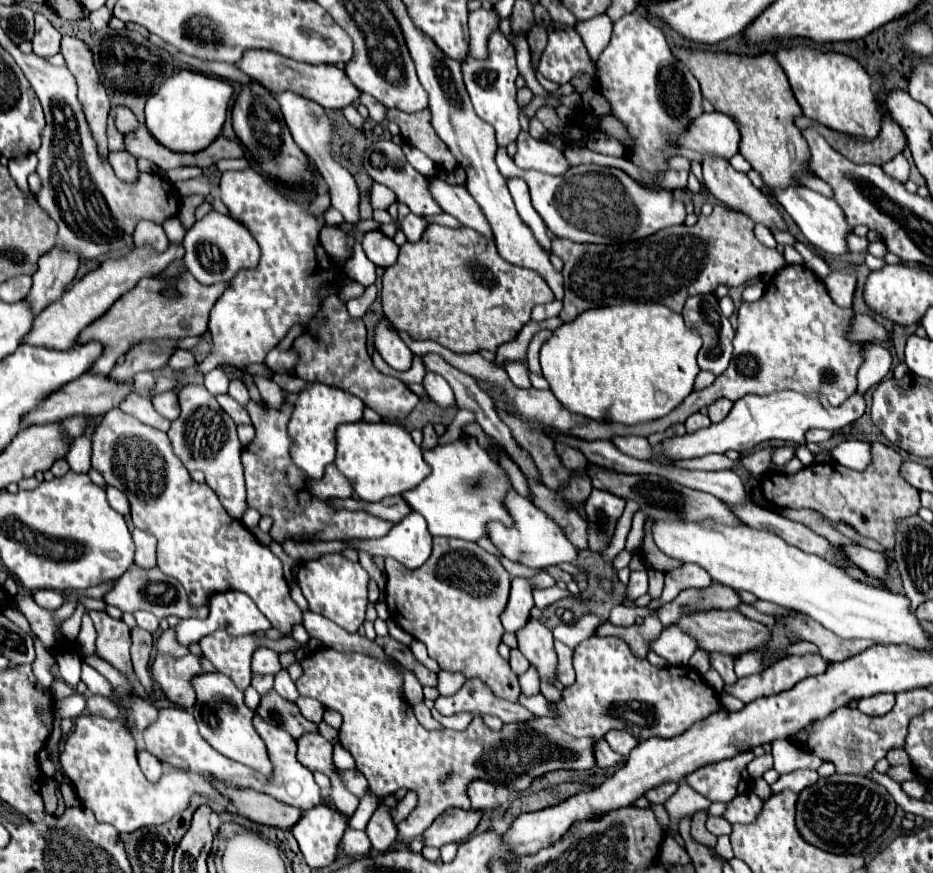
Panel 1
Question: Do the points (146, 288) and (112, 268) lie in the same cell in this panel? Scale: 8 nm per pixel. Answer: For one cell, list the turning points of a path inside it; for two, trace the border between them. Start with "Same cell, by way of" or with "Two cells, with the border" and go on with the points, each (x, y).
Two cells, with the border (107, 311), (115, 304), (119, 297), (124, 296), (129, 289), (132, 289), (132, 286), (135, 286), (136, 282), (140, 281), (140, 278), (154, 276)

